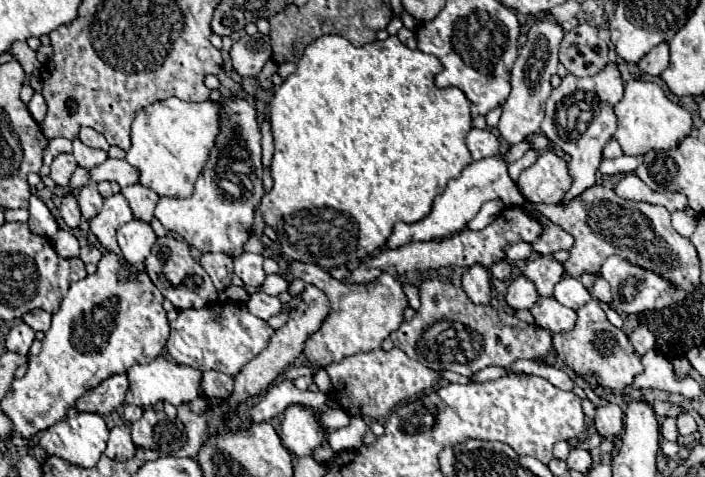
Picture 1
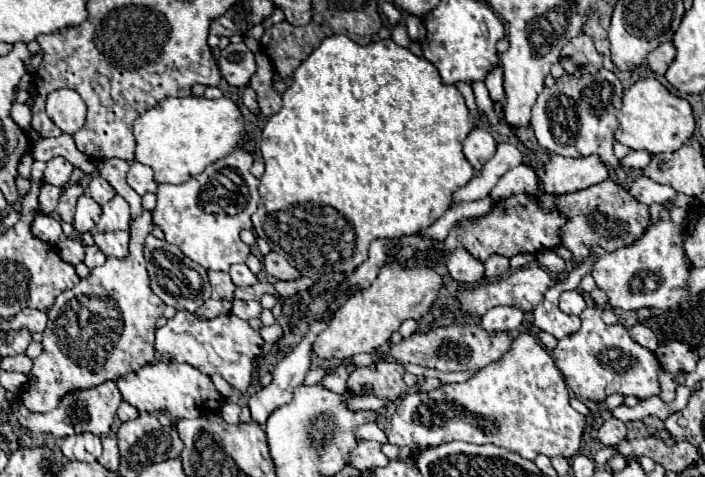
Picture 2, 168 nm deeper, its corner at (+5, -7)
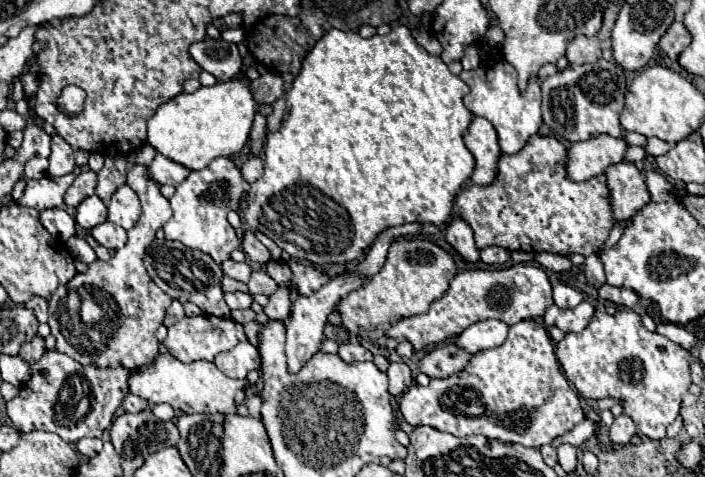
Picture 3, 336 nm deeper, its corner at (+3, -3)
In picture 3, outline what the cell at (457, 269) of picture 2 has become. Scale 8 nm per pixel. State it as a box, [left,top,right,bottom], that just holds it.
[446,216,480,262]

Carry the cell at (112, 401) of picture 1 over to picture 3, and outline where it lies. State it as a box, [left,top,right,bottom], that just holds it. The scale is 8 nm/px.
[8,350,130,444]

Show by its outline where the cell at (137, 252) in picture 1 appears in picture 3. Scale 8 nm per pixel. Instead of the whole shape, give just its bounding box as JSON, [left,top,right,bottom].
[90,222,126,250]

